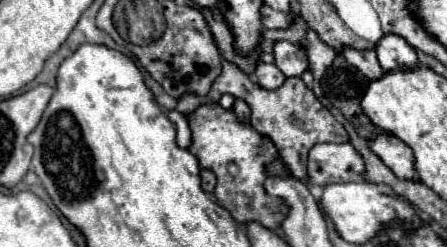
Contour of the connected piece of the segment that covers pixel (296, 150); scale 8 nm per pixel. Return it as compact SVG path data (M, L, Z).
M222 59L222 73L220 77L212 83L212 89L208 95L200 97L200 95L182 95L182 99L178 99L178 111L182 115L192 113L198 105L204 103L218 103L222 93L230 93L234 97L244 99L250 109L252 109L252 127L270 137L282 157L282 161L286 163L286 167L290 169L290 173L298 179L306 179L306 155L308 149L316 143L326 143L326 141L334 141L334 143L346 143L348 141L348 133L346 129L332 117L332 113L314 97L314 93L300 81L300 79L286 79L282 87L268 91L262 89L260 85L254 85L250 81L250 77L236 65L230 63L226 59Z

